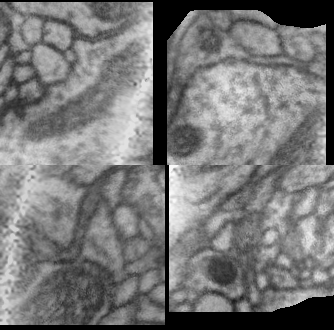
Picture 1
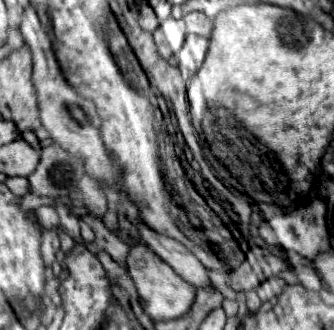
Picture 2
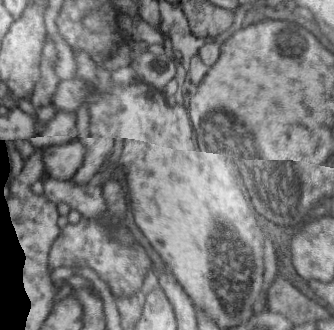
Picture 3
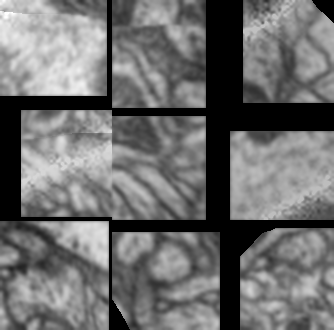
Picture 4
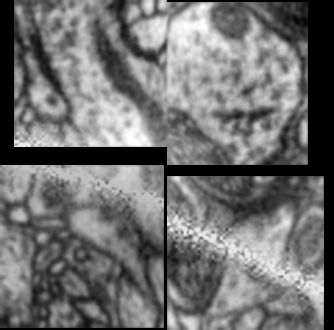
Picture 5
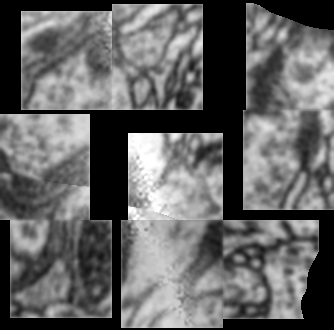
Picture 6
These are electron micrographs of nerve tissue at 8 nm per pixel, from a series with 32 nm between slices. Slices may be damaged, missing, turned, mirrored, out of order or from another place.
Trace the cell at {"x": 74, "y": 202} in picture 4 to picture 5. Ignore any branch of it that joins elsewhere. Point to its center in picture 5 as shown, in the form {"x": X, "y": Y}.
{"x": 50, "y": 195}

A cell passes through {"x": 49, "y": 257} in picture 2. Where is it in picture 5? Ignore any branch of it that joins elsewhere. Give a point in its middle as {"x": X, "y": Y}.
{"x": 47, "y": 254}

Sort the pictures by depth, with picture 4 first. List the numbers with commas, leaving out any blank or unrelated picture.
4, 3, 6, 5, 1, 2

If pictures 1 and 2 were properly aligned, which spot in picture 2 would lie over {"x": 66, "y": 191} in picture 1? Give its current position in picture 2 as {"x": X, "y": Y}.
{"x": 311, "y": 241}

